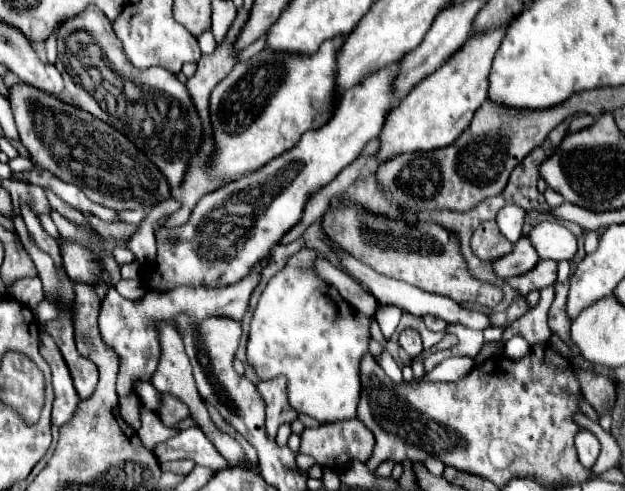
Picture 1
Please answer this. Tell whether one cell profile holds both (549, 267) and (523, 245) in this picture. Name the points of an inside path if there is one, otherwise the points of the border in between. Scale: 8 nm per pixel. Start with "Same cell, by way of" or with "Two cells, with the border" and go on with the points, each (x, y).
Two cells, with the border (507, 279), (515, 276), (522, 276), (523, 274), (530, 272), (531, 270), (533, 270), (533, 268), (535, 268), (535, 266), (537, 266), (540, 259)

